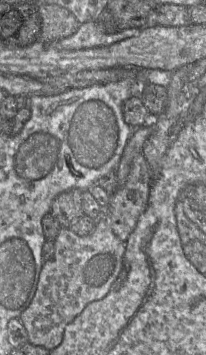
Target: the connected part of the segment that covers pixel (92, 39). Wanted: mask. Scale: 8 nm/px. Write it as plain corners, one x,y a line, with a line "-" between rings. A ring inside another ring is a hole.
94,21
79,24
77,31
71,36
53,43
65,50
81,50
109,46
122,40
135,37
141,32
140,28
130,28
114,34
103,32

